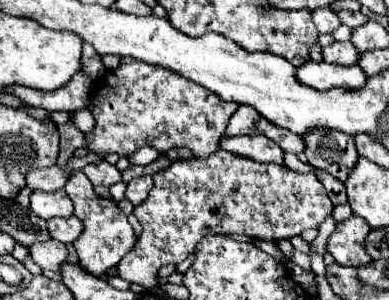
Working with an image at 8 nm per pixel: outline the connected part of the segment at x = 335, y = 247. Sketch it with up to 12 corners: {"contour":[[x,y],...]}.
{"contour":[[352,215],[336,225],[326,247],[336,263],[372,263],[364,249],[370,227]]}

